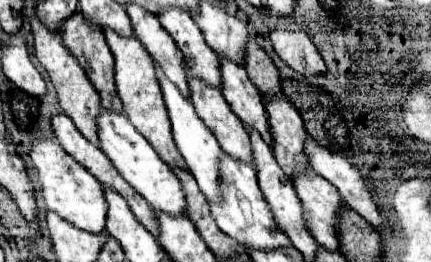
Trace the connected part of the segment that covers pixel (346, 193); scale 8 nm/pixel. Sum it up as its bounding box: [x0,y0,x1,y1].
[305,140,383,230]

